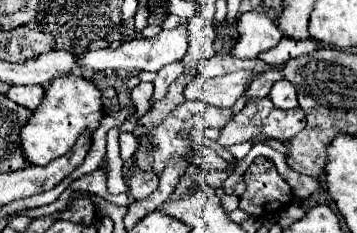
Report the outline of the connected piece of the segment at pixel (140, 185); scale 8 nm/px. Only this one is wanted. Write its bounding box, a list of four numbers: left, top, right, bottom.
[128,166,160,200]

